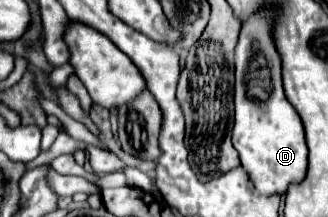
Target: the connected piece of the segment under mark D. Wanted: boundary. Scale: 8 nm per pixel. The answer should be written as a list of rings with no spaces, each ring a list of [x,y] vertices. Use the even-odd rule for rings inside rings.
[[[250,18],[250,22],[242,24],[236,46],[234,90],[236,122],[232,144],[238,150],[240,164],[260,196],[284,196],[290,184],[300,184],[306,178],[308,148],[302,122],[282,90],[280,58],[270,42],[270,28],[260,18]]]

